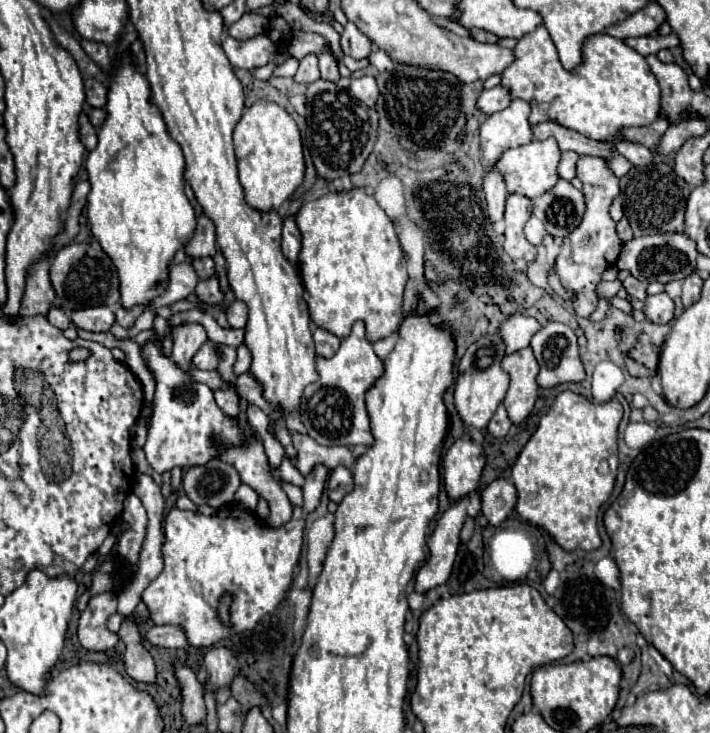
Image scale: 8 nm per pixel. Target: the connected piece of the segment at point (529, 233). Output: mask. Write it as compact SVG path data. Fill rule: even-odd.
M531 216L531 218L527 220L527 224L525 224L525 236L527 236L527 240L529 240L533 246L539 246L541 240L547 236L547 230L545 230L545 226L543 226L543 222L541 222L539 218Z

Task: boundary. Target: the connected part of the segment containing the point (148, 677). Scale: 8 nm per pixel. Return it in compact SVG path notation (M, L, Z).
M125 616L121 622L121 630L117 634L125 642L127 674L137 682L155 684L155 662L141 642L137 620L133 616Z

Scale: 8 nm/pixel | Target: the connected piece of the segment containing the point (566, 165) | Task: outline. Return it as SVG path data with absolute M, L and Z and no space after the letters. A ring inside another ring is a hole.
M563 152L561 154L561 162L557 166L557 174L559 178L563 180L573 180L575 178L575 162L577 162L579 154L573 154L573 152Z

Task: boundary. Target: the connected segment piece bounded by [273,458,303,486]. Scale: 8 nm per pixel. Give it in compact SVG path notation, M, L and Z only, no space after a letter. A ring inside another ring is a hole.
M285 458L283 460L283 464L277 468L277 470L273 470L273 476L279 480L279 478L283 478L285 482L291 482L291 484L295 484L295 486L303 486L303 476L301 476L301 472Z

